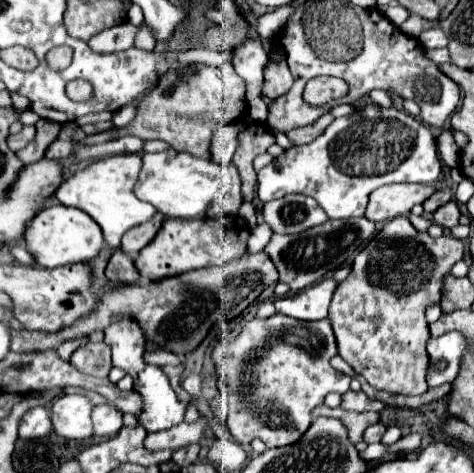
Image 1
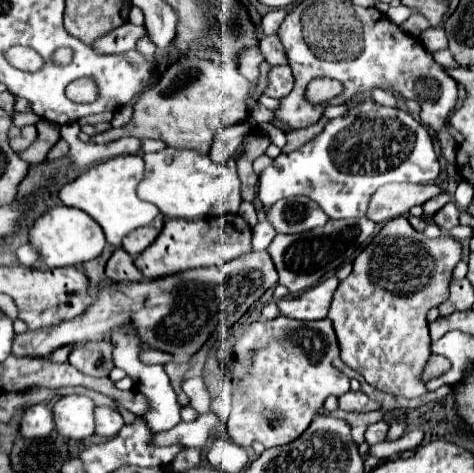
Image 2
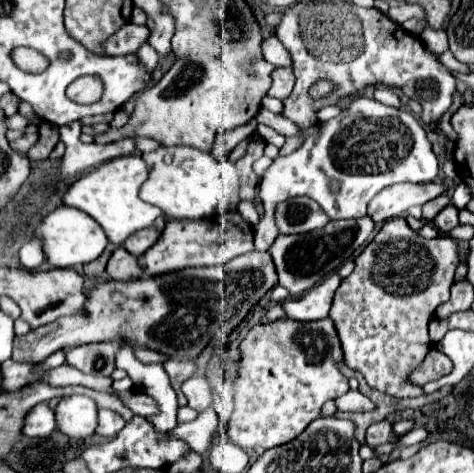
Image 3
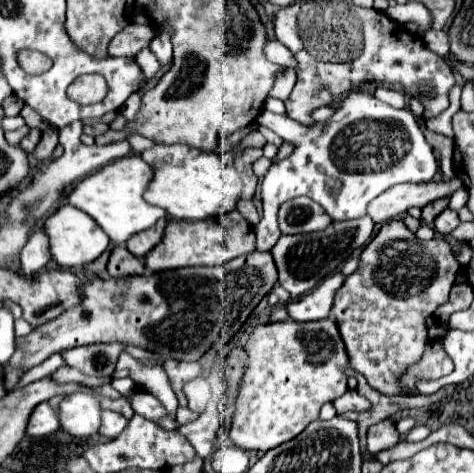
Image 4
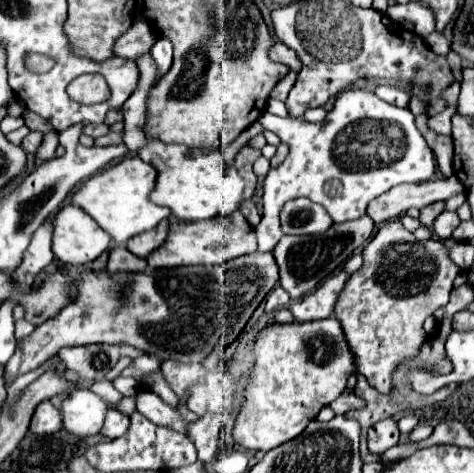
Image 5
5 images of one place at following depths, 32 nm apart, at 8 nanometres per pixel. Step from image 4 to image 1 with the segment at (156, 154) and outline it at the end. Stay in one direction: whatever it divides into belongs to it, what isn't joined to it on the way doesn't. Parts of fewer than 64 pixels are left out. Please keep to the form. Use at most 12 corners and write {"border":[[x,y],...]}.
{"border":[[170,148],[142,156],[136,198],[168,218],[204,216],[232,164]]}

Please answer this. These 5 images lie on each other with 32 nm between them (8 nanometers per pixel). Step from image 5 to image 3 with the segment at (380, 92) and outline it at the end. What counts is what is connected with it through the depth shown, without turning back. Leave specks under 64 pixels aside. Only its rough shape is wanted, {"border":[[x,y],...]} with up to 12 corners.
{"border":[[376,88],[374,98],[388,106],[400,106],[400,96],[390,88]]}

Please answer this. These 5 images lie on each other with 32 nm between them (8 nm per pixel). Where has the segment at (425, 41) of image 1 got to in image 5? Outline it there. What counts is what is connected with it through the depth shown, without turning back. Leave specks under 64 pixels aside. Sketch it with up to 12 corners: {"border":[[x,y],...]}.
{"border":[[432,32],[426,40],[432,52],[446,56],[450,42],[442,32]]}

